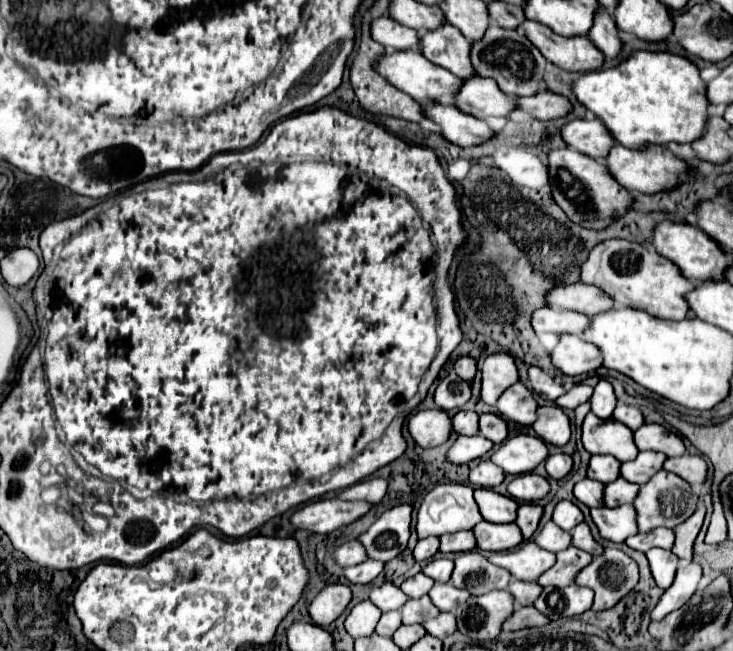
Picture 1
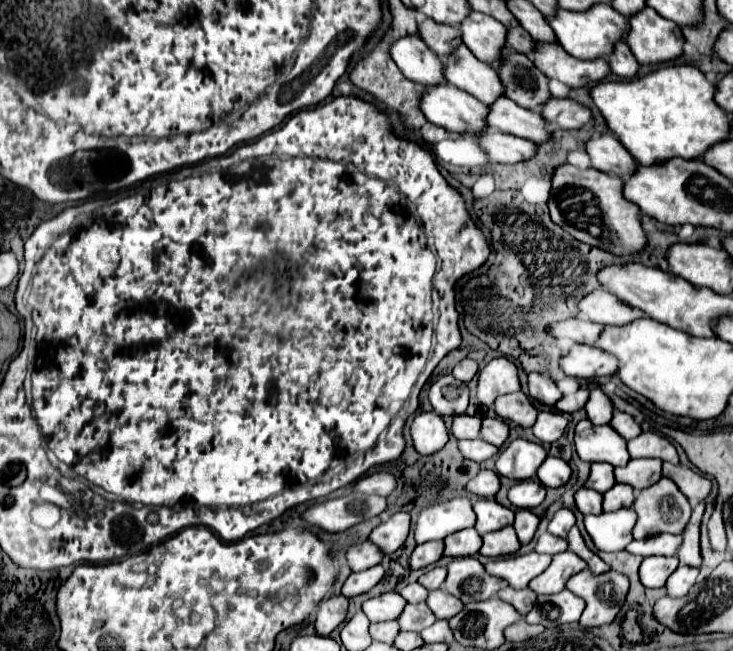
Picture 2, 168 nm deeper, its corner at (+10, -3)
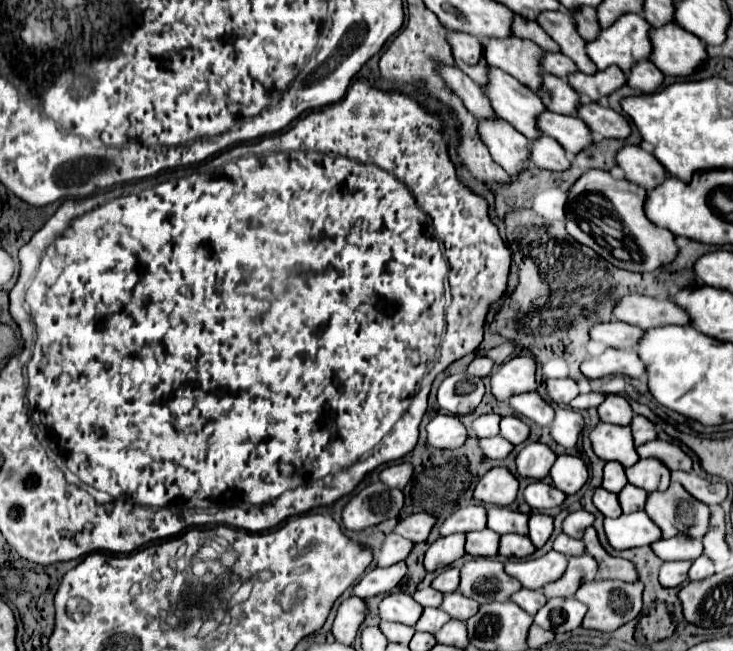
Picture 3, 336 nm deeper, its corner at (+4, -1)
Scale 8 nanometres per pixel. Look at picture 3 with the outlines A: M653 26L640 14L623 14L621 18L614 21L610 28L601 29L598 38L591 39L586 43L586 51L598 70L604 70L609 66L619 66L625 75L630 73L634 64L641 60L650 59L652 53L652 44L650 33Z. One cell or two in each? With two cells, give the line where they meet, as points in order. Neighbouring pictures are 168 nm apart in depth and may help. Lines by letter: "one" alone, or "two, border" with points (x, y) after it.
A: one

